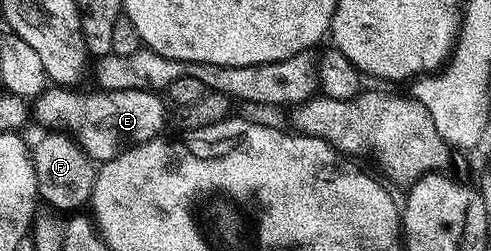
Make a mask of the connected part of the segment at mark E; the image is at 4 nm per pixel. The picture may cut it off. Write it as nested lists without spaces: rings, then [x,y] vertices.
[[[52,85],[43,94],[40,94],[38,98],[34,99],[33,118],[36,123],[39,121],[41,125],[47,126],[43,128],[58,128],[60,131],[70,134],[75,139],[75,143],[96,164],[102,164],[111,158],[116,158],[127,147],[140,146],[149,140],[160,137],[164,133],[163,125],[167,122],[169,106],[154,90],[126,90],[125,92],[108,90],[106,92],[94,92],[95,94],[89,94],[86,97],[75,93],[79,92]]]

